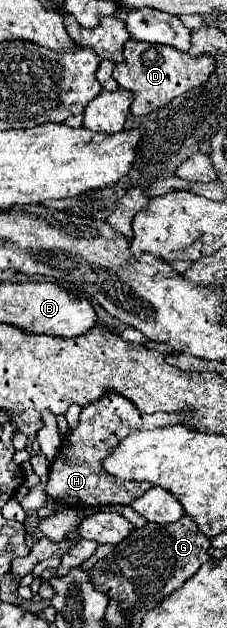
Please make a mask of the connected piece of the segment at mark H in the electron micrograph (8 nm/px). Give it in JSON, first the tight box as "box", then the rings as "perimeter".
{"box":[45,392,193,506],"perimeter":[[[107,392],[101,398],[93,400],[91,404],[83,406],[79,414],[79,424],[77,428],[69,430],[65,434],[63,446],[53,460],[49,468],[49,480],[45,492],[51,498],[61,498],[65,506],[101,506],[101,504],[123,504],[129,506],[133,500],[141,498],[151,484],[149,482],[133,482],[133,480],[123,480],[117,476],[111,476],[103,468],[103,458],[107,458],[119,442],[129,436],[131,432],[137,430],[153,430],[153,428],[165,428],[171,424],[185,424],[189,422],[193,412],[155,412],[155,414],[143,414],[131,400],[117,392]]]}

